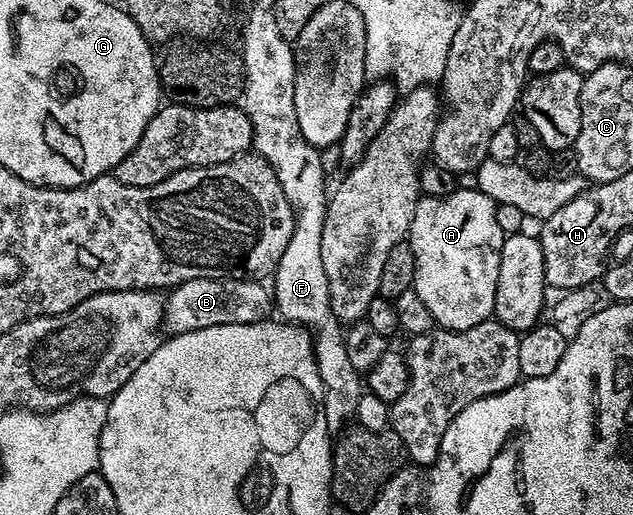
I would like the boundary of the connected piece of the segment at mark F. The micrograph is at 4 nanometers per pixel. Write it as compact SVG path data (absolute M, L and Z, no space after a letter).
M258 16L254 24L244 24L243 33L240 55L242 63L249 68L240 104L252 122L252 148L272 166L288 202L294 207L292 238L288 238L288 246L284 246L284 254L272 273L272 304L276 312L278 308L277 315L283 321L299 324L313 333L315 362L322 383L324 418L331 431L338 432L357 417L354 415L358 412L358 406L363 403L364 380L348 360L348 351L345 350L346 332L333 314L329 280L324 272L322 239L328 188L326 192L326 172L322 169L323 153L313 148L304 134L300 134L300 122L296 122L295 49L291 41L285 40L276 24L266 20L266 16Z

